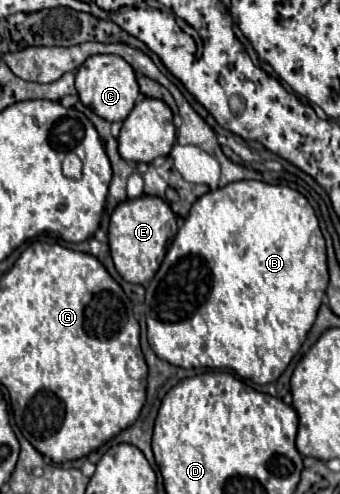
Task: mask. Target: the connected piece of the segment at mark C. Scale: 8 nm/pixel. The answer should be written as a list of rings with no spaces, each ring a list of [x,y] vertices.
[[[91,55],[75,75],[75,89],[81,103],[107,121],[123,121],[141,95],[133,67],[119,55]]]

